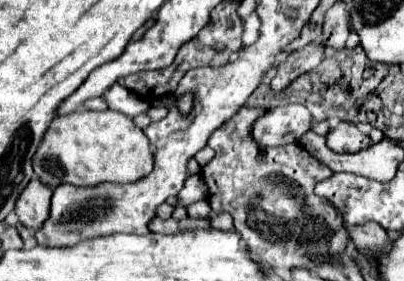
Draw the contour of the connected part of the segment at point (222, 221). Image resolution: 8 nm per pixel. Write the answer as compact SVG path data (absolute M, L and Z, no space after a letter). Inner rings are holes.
M210 213L208 221L216 229L222 229L222 231L230 231L232 229L232 217L228 213Z

